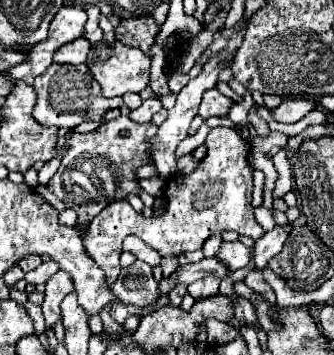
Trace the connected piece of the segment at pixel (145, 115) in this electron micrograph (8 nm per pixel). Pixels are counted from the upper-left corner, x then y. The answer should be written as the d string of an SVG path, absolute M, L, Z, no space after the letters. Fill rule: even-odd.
M150 97L150 99L146 99L136 111L130 113L130 119L136 121L136 123L146 123L146 121L150 121L160 109L162 109L162 101L160 101L158 97Z

